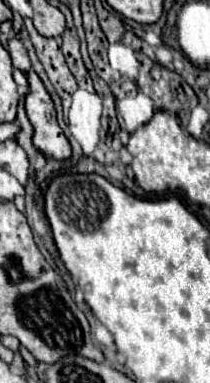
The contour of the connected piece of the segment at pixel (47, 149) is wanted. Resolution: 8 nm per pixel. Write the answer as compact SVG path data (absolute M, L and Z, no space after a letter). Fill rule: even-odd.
M25 101L25 109L35 131L33 145L47 157L67 159L71 155L71 147L57 125L53 101Z

